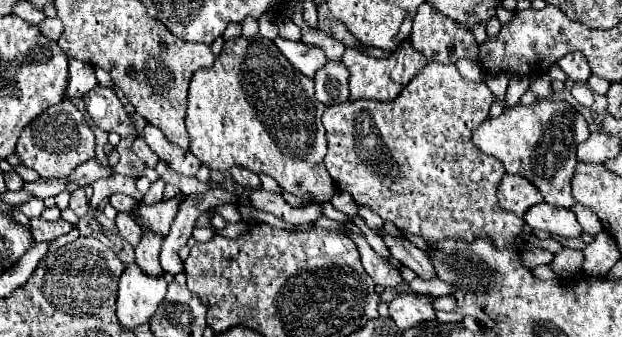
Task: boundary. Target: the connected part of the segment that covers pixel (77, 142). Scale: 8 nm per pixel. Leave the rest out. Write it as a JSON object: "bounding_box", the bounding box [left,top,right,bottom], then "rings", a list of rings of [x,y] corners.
{"bounding_box":[17,98,95,180],"rings":[[[63,98],[25,126],[17,142],[17,156],[23,160],[23,166],[33,168],[41,178],[65,180],[79,164],[95,156],[95,134],[77,106],[69,98]]]}

